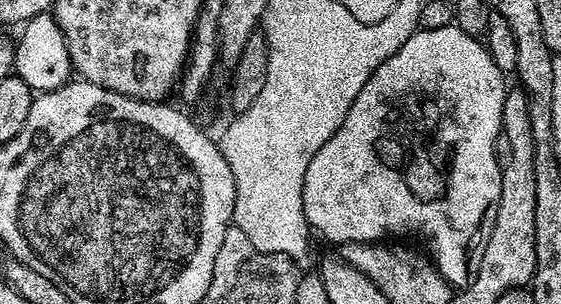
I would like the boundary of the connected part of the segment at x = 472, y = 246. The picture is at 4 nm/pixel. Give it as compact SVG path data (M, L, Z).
M451 24L451 25L448 25L448 26L447 26L447 27L435 27L435 28L434 28L434 29L422 29L422 28L418 28L418 30L417 30L417 32L415 32L415 33L413 33L413 34L412 34L412 35L411 35L411 39L407 39L407 43L403 43L403 47L399 47L399 51L395 51L395 55L391 55L391 59L387 59L387 60L386 60L386 61L384 61L384 62L383 62L383 63L379 63L379 67L378 67L378 68L377 68L377 70L375 70L375 72L373 72L373 74L372 74L372 75L371 75L371 79L367 79L367 83L363 83L363 91L359 91L359 95L355 95L355 103L351 103L351 111L347 111L347 119L343 119L343 123L342 123L342 124L341 124L341 126L340 126L340 127L339 127L339 131L335 131L335 135L331 135L331 139L327 139L327 143L323 143L323 147L319 147L319 151L315 151L315 159L311 159L311 163L307 163L307 175L306 175L306 176L305 176L305 178L304 178L304 179L303 179L303 211L304 211L304 212L305 212L305 218L306 218L306 219L307 219L307 223L308 223L308 224L309 224L309 227L310 227L310 230L312 230L312 232L313 232L313 233L314 233L314 234L317 234L317 233L322 233L322 235L323 235L323 236L325 236L325 237L326 237L326 239L327 239L327 240L329 240L329 241L337 241L337 242L336 242L336 243L348 243L348 242L351 242L351 241L364 241L364 242L366 242L366 243L381 243L381 242L384 242L384 241L385 241L385 240L386 240L386 238L388 238L388 237L385 237L385 236L387 236L387 235L388 235L388 233L394 233L394 235L395 235L395 236L397 236L397 237L394 237L394 238L397 238L397 239L401 239L401 238L404 238L404 237L401 237L401 236L403 236L403 235L404 235L404 233L410 233L410 235L411 235L411 236L413 236L413 237L418 237L418 239L419 239L419 240L421 240L421 241L426 241L426 243L427 243L427 244L429 244L429 249L430 249L430 250L429 250L429 249L428 249L428 252L429 252L429 253L430 253L430 254L431 254L431 260L432 260L432 262L433 262L433 264L434 264L434 265L436 265L436 266L437 266L437 269L438 269L438 271L439 271L439 272L441 272L441 273L442 273L442 275L444 275L444 276L445 276L445 279L446 279L446 281L448 281L448 282L449 282L449 284L450 284L450 286L453 286L453 287L464 287L464 286L466 286L466 285L468 285L468 284L469 284L469 282L470 282L470 281L472 281L472 280L473 280L473 276L474 276L474 275L476 275L476 273L477 273L477 272L478 272L478 271L479 271L479 263L483 263L483 251L487 251L487 239L491 239L491 231L492 231L492 230L493 230L493 228L494 228L494 227L495 227L495 215L496 215L496 214L497 214L497 208L498 208L498 207L499 207L499 191L500 191L500 190L501 190L501 170L502 170L502 168L503 168L503 165L502 165L502 162L501 162L501 161L500 161L500 160L499 160L499 157L498 157L498 161L497 161L497 149L496 149L496 145L497 145L497 141L498 141L498 145L499 145L499 138L500 138L500 137L501 137L501 136L502 136L502 132L501 132L501 116L502 116L502 115L503 115L503 99L504 99L504 98L505 98L505 95L506 95L506 92L507 92L507 84L506 84L506 85L505 85L505 81L507 81L507 77L506 77L506 74L504 74L504 73L501 73L501 72L500 72L500 71L499 71L499 67L495 67L495 59L491 59L491 55L490 55L490 54L489 54L489 51L488 51L488 49L486 49L486 47L485 47L485 43L484 43L484 40L481 40L481 39L478 39L478 38L477 38L477 37L476 37L476 36L473 36L473 35L471 35L471 34L467 34L467 33L466 33L466 31L463 31L463 30L461 30L461 29L460 29L460 27L458 27L458 26L457 26L457 24Z

